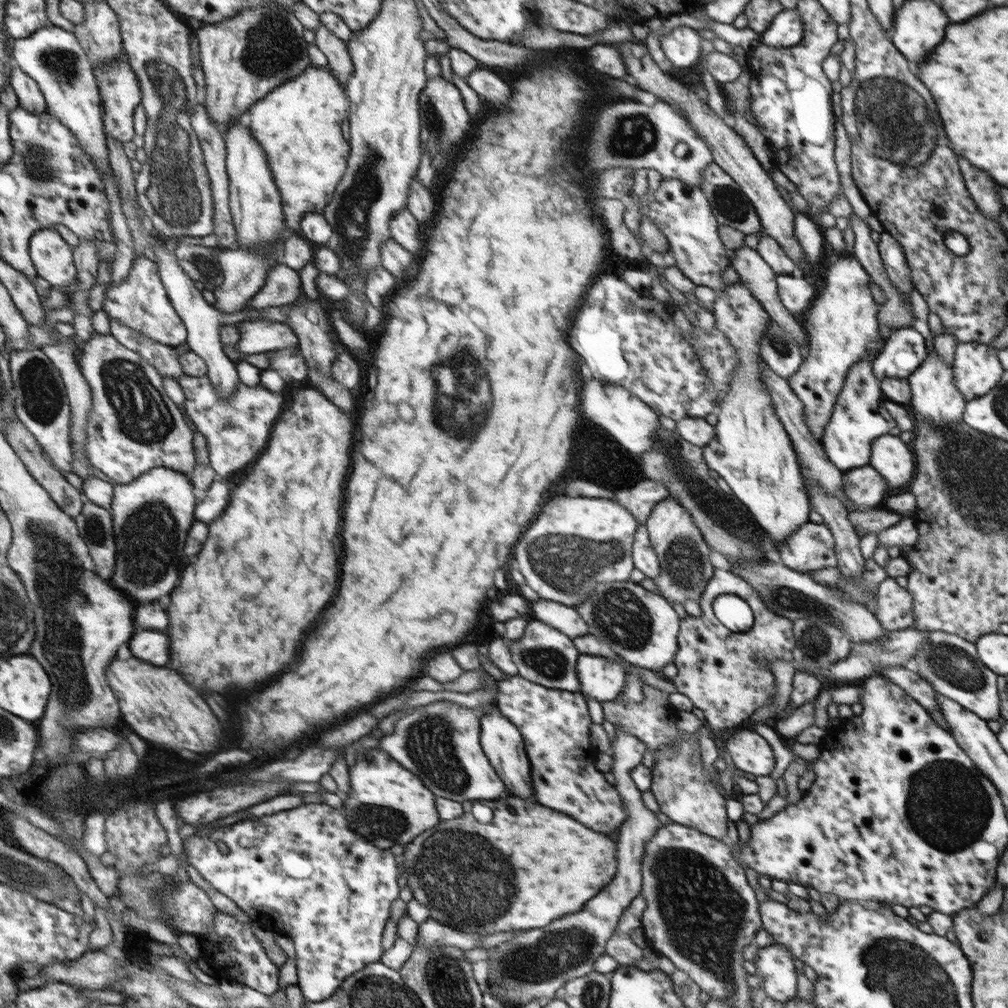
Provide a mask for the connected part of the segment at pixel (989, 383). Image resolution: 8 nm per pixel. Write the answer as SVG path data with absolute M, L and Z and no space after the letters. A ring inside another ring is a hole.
M959 342L953 362L956 387L963 392L964 400L988 394L1003 378L1004 368L994 346Z

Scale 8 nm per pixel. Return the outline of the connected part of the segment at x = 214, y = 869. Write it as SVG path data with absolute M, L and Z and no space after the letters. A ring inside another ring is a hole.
M306 803L294 810L284 810L272 815L260 817L260 819L241 820L233 825L220 827L216 831L212 831L210 835L200 837L193 834L184 842L184 848L187 849L187 857L190 863L201 872L204 879L208 880L218 891L224 893L235 901L253 920L256 922L271 921L275 926L275 930L280 933L290 935L296 941L296 950L298 951L298 968L299 968L299 986L307 996L308 1001L323 1002L332 999L336 992L343 988L350 976L355 976L356 972L363 971L366 964L370 962L378 963L383 958L384 948L382 948L382 930L390 918L390 908L392 902L398 898L400 894L400 886L396 882L398 878L398 862L396 856L392 854L390 849L382 849L374 843L370 843L368 839L364 839L364 835L356 832L351 826L351 820L348 816L341 812L341 809L324 803Z

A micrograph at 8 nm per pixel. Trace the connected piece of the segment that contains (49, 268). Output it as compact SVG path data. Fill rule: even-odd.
M56 228L38 231L32 238L31 252L40 276L53 286L70 286L77 280L75 249Z

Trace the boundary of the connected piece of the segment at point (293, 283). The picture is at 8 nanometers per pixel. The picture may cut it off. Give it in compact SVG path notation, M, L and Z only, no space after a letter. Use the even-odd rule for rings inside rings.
M283 262L272 270L266 286L246 305L246 310L266 310L295 303L302 298L300 288L303 288L300 271Z

